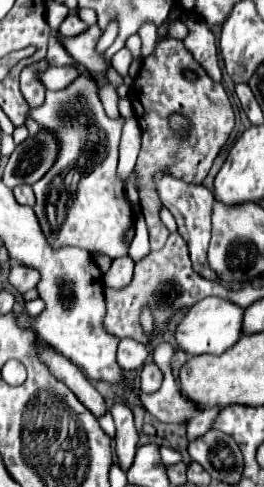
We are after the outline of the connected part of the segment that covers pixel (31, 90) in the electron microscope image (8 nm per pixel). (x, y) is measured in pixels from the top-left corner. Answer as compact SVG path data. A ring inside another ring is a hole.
M44 59L38 65L30 65L30 69L24 69L22 77L20 77L20 91L32 109L36 109L44 103L46 89L42 89L42 85L38 85L38 79L34 79L34 73L38 73L38 69L46 69L46 67L48 67L48 61Z

